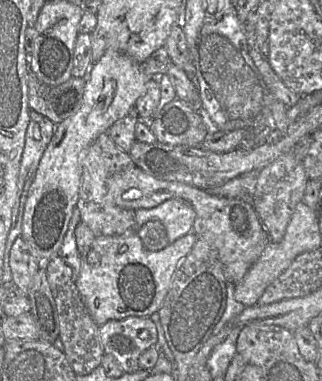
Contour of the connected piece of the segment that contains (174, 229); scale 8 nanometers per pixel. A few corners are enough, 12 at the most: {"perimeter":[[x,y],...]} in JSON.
{"perimeter":[[172,198],[134,211],[136,228],[163,224],[169,243],[191,233],[195,210]]}

